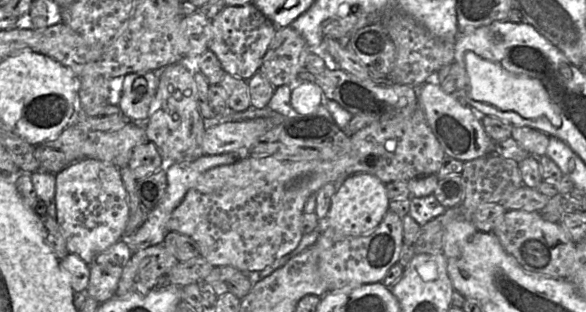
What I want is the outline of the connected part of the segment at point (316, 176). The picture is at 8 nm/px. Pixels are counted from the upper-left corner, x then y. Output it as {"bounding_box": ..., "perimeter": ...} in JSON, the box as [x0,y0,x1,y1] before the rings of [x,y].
{"bounding_box":[168,98,445,273],"perimeter":[[[418,98],[418,107],[415,109],[415,111],[410,115],[410,116],[396,116],[394,118],[391,118],[387,121],[378,121],[378,122],[372,122],[370,124],[368,124],[367,126],[365,126],[363,129],[359,130],[358,132],[354,133],[353,135],[350,136],[350,147],[348,149],[347,152],[345,152],[344,154],[338,156],[335,159],[332,160],[313,160],[313,159],[288,159],[288,158],[277,158],[275,156],[264,156],[264,157],[252,157],[252,156],[246,156],[240,160],[238,160],[237,162],[230,164],[230,165],[222,165],[222,166],[217,166],[214,168],[211,168],[209,170],[207,170],[206,172],[204,172],[199,179],[197,180],[196,184],[186,193],[184,199],[182,200],[182,202],[180,203],[180,205],[174,210],[169,223],[168,223],[168,229],[169,232],[175,231],[175,232],[179,232],[181,234],[187,235],[189,237],[191,237],[199,246],[200,249],[200,256],[202,256],[204,259],[206,259],[212,266],[214,267],[220,267],[220,266],[229,266],[229,267],[233,267],[236,268],[242,272],[245,273],[250,273],[250,272],[260,272],[262,270],[264,270],[266,267],[272,265],[274,262],[278,261],[279,259],[283,258],[284,256],[286,256],[287,254],[289,254],[290,252],[292,252],[300,243],[300,240],[303,237],[303,233],[302,233],[302,217],[304,214],[304,205],[305,202],[308,200],[308,198],[312,195],[315,194],[319,191],[319,189],[324,186],[327,183],[337,183],[339,184],[341,181],[343,181],[346,177],[357,174],[357,173],[366,173],[366,174],[371,174],[376,176],[378,179],[380,179],[384,184],[388,184],[390,182],[394,182],[394,181],[405,181],[408,182],[414,178],[417,177],[421,177],[421,176],[426,176],[426,175],[432,175],[432,174],[436,174],[437,171],[439,170],[439,168],[442,165],[442,161],[444,159],[445,156],[445,152],[442,149],[439,141],[437,140],[437,138],[435,137],[435,135],[433,134],[430,126],[428,125],[428,122],[426,120],[425,114],[423,109],[419,106],[419,98]]]}

